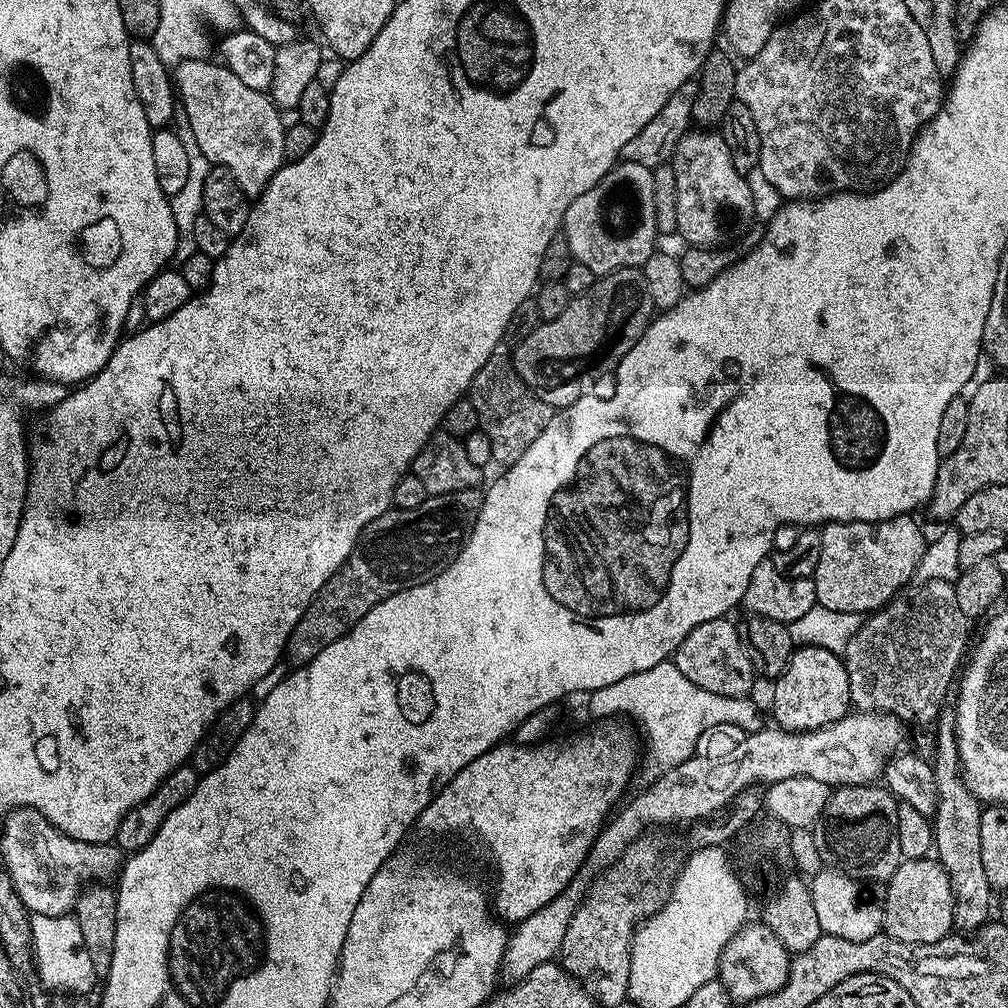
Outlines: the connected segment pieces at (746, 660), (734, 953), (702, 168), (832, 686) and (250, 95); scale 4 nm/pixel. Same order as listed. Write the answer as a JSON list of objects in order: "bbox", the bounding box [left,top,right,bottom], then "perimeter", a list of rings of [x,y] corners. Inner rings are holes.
[{"bbox":[674,618,754,697],"perimeter":[[[721,618],[694,626],[694,630],[690,630],[690,634],[686,634],[684,641],[677,646],[674,663],[678,666],[678,670],[682,670],[682,674],[686,674],[686,678],[690,678],[690,682],[694,682],[694,686],[702,686],[702,690],[710,690],[714,694],[747,697],[751,693],[754,665],[749,649],[742,639],[741,629],[739,632],[730,621],[731,619]]]},{"bbox":[718,923,792,1002],"perimeter":[[[745,923],[737,928],[724,946],[720,955],[718,978],[724,984],[733,1001],[747,1002],[763,996],[773,996],[788,981],[792,960],[788,947],[767,923]]]},{"bbox":[670,131,752,246],"perimeter":[[[689,131],[678,142],[675,153],[670,161],[673,168],[676,169],[676,213],[678,214],[677,233],[688,239],[687,243],[692,246],[712,246],[715,240],[720,240],[724,236],[724,232],[728,232],[731,228],[736,228],[739,224],[744,224],[752,216],[752,188],[748,185],[749,177],[745,173],[740,172],[734,166],[734,162],[730,158],[730,150],[726,146],[723,135],[719,131],[716,132],[695,132]]]},{"bbox":[772,647,853,733],"perimeter":[[[797,647],[788,662],[787,670],[781,676],[775,677],[773,684],[776,684],[772,688],[772,716],[776,719],[773,721],[785,732],[804,733],[818,728],[829,728],[843,716],[849,715],[853,707],[850,678],[846,674],[843,659],[837,653],[825,648]]]},{"bbox":[178,59,286,198],"perimeter":[[[207,59],[190,60],[179,69],[178,94],[182,99],[182,114],[188,118],[187,127],[194,130],[194,138],[209,165],[230,170],[249,198],[259,198],[286,163],[286,120],[280,117],[283,116],[281,109],[272,103],[271,95],[250,90],[250,86],[223,63],[208,63]]]}]

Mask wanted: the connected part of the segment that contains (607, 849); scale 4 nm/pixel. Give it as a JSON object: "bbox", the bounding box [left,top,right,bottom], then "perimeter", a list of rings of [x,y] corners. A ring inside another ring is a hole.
{"bbox":[498,808,644,984],"perimeter":[[[628,808],[624,809],[614,820],[615,818],[599,832],[598,838],[595,839],[594,846],[587,852],[582,866],[578,868],[574,878],[567,883],[566,890],[542,906],[541,910],[534,911],[528,918],[515,925],[516,930],[513,935],[511,933],[507,937],[504,953],[501,956],[498,969],[501,981],[506,981],[506,984],[515,984],[530,974],[538,965],[551,961],[559,955],[573,914],[584,902],[584,893],[589,890],[594,879],[598,876],[600,878],[606,872],[610,862],[622,852],[622,849],[633,845],[643,833],[644,827],[640,823],[634,822],[632,812]]]}

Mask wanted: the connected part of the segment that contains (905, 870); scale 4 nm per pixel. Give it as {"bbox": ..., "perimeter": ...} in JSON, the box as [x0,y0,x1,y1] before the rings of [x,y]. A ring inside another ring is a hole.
{"bbox":[882,858,956,945],"perimeter":[[[925,858],[923,860],[906,860],[901,859],[898,870],[894,870],[894,874],[886,882],[886,888],[888,888],[888,893],[882,896],[882,903],[884,905],[884,926],[883,931],[887,935],[898,938],[902,942],[910,942],[911,944],[935,944],[939,945],[941,943],[940,939],[947,934],[948,931],[953,931],[954,921],[956,918],[956,893],[952,890],[952,883],[948,877],[948,871],[944,868],[943,864],[939,859],[936,858]]]}

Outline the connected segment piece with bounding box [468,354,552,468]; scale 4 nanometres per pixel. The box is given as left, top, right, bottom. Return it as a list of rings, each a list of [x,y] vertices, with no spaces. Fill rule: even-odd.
[[[494,354],[478,370],[478,374],[471,380],[468,399],[478,413],[479,429],[490,438],[492,462],[505,468],[522,458],[522,454],[547,424],[552,408],[530,393],[517,372],[515,363],[509,357],[507,359],[500,355]]]

